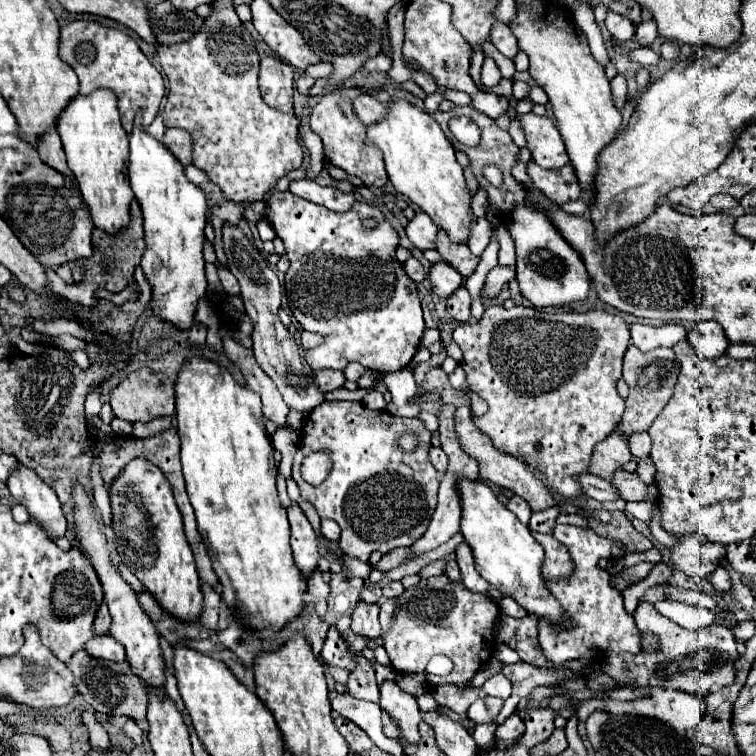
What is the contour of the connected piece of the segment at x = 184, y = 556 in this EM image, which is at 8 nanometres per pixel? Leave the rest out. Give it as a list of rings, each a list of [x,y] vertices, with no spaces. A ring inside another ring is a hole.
[[[132,458],[108,486],[108,492],[112,504],[114,548],[120,562],[146,586],[166,612],[180,620],[198,618],[202,610],[200,578],[194,554],[184,536],[180,510],[164,472],[146,458]]]

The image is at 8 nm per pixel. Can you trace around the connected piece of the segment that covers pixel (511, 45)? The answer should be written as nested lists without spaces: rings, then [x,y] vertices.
[[[496,22],[494,30],[492,30],[492,44],[508,58],[514,58],[516,52],[518,52],[518,40],[516,36],[512,34],[512,30],[502,24],[502,22]]]

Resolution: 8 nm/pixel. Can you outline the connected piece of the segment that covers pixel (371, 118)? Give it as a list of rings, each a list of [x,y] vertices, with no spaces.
[[[364,92],[354,98],[352,106],[354,106],[354,112],[356,112],[356,116],[358,116],[358,120],[362,124],[372,124],[372,122],[380,120],[386,114],[384,104],[378,102],[378,100],[374,100],[372,96],[368,96]]]

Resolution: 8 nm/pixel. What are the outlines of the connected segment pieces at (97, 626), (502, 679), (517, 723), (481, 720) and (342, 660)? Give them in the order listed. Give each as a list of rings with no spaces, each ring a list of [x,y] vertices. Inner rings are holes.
[[[102,604],[98,614],[96,614],[96,620],[94,620],[94,632],[96,634],[108,634],[110,632],[110,624],[112,624],[112,620],[110,620],[108,608],[106,608],[106,604]]]
[[[496,674],[496,676],[488,678],[482,688],[488,696],[498,696],[502,700],[506,700],[510,696],[510,680],[504,674]]]
[[[512,714],[502,726],[496,728],[496,738],[506,740],[510,744],[518,742],[522,734],[524,734],[524,722],[522,722],[522,718],[518,714]]]
[[[476,700],[476,702],[470,706],[468,718],[470,718],[472,722],[476,722],[476,724],[490,724],[490,722],[492,722],[492,716],[490,716],[484,700]]]
[[[334,626],[328,630],[320,656],[328,666],[338,666],[338,668],[346,668],[346,670],[352,670],[356,666],[352,652],[348,650],[348,644],[342,640],[342,636],[338,634],[338,630]]]

